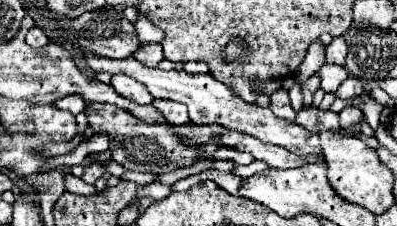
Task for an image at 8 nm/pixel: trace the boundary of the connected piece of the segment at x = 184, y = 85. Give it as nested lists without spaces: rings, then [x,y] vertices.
[[[85,53],[85,65],[91,69],[91,71],[107,71],[111,75],[117,75],[117,73],[125,73],[137,81],[141,81],[149,93],[157,99],[171,99],[171,101],[179,101],[179,103],[185,103],[189,107],[189,115],[191,115],[191,121],[195,125],[221,125],[225,129],[233,129],[233,131],[239,131],[239,133],[245,133],[245,135],[251,135],[251,137],[257,137],[259,141],[263,143],[271,143],[271,145],[279,145],[279,147],[285,147],[287,151],[295,153],[295,155],[317,155],[317,157],[323,157],[323,151],[321,151],[321,143],[319,143],[319,135],[311,133],[311,131],[305,131],[305,127],[293,123],[293,121],[287,121],[287,119],[281,119],[281,117],[275,117],[273,111],[269,107],[257,107],[257,105],[249,105],[245,101],[241,101],[227,85],[215,81],[209,73],[205,75],[189,75],[185,71],[161,71],[161,69],[149,69],[145,67],[143,63],[139,63],[137,59],[133,57],[127,57],[127,59],[101,59],[101,57],[95,57],[91,53]]]

